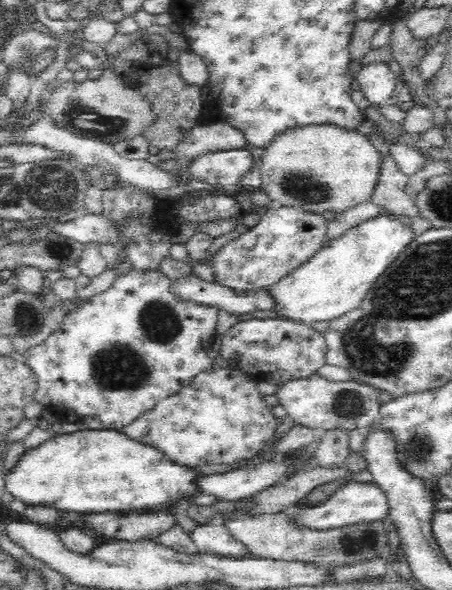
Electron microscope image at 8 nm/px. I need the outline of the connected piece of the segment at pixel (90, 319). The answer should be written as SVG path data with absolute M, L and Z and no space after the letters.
M140 270L129 271L125 275L121 275L104 293L87 298L83 303L79 303L77 307L73 307L67 315L64 315L59 327L59 347L57 347L57 331L51 331L51 334L45 341L27 349L23 353L23 360L34 371L37 378L37 389L34 395L34 401L43 410L48 410L61 419L67 419L67 415L75 415L77 421L83 421L87 417L92 417L102 425L102 429L121 431L123 427L127 427L133 423L135 419L139 419L143 413L151 411L154 408L155 402L158 402L164 397L169 397L174 394L183 384L186 384L195 374L209 368L213 365L211 357L207 356L209 349L212 347L212 342L216 336L216 309L217 307L209 307L207 305L199 305L189 298L179 297L172 288L174 281L171 277L167 277L165 273L158 272L143 272Z

